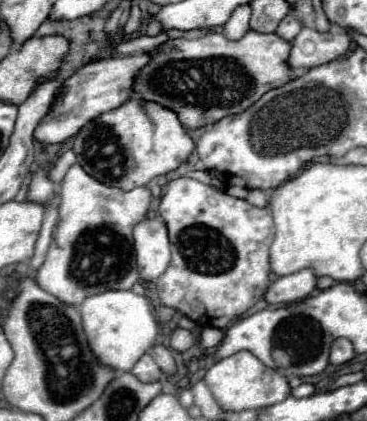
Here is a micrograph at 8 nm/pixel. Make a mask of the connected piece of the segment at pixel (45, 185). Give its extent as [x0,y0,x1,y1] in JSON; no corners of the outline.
[28,170,56,204]

